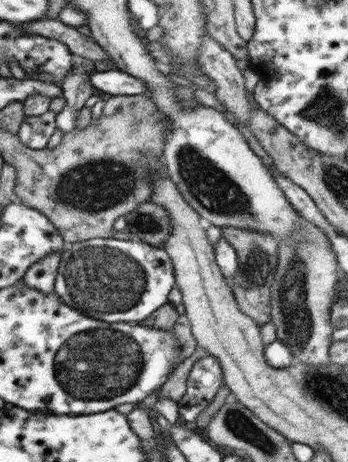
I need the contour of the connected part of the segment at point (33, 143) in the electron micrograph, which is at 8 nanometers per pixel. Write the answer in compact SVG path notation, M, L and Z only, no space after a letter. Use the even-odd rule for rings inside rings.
M50 109L38 116L25 115L18 133L21 142L32 150L46 149L57 130L56 115Z

